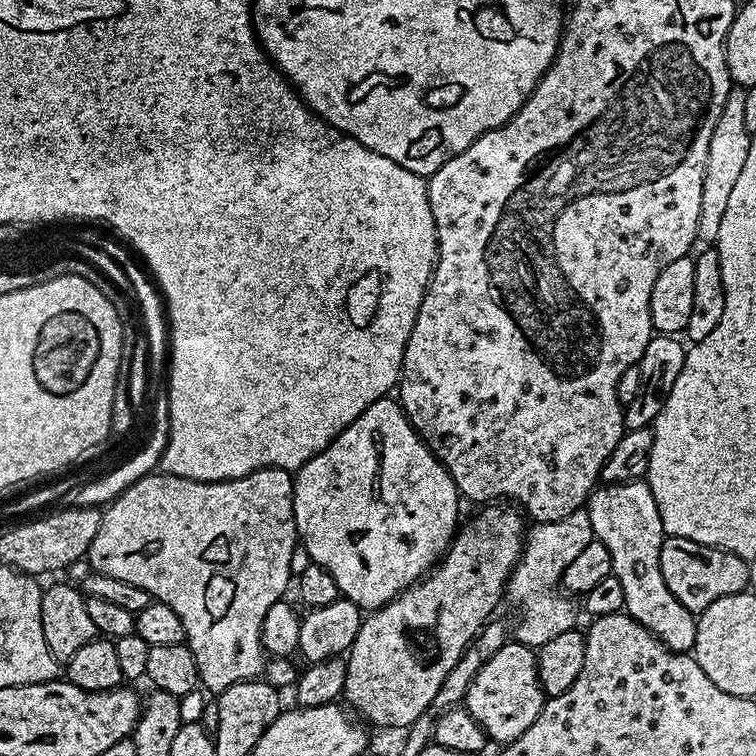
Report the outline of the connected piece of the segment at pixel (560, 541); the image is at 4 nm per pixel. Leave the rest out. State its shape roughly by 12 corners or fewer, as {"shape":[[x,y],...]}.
{"shape":[[587,511],[527,533],[507,599],[529,646],[573,631],[576,612],[552,591],[594,540]]}

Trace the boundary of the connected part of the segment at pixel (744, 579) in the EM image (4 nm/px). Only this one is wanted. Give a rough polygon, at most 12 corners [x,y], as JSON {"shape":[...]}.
{"shape":[[677,536],[662,578],[693,614],[749,587],[749,561]]}

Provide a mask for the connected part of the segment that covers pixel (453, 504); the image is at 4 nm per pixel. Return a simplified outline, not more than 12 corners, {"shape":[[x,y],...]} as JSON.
{"shape":[[392,398],[296,469],[313,564],[361,610],[436,567],[450,474]]}

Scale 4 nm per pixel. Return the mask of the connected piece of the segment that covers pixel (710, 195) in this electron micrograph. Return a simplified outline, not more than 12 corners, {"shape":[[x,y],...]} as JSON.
{"shape":[[736,86],[710,134],[697,241],[715,245],[753,137]]}

